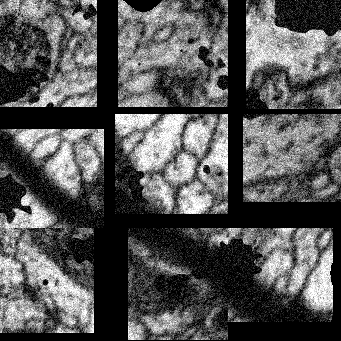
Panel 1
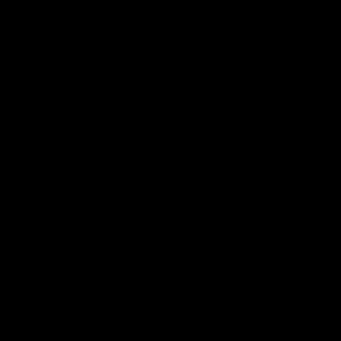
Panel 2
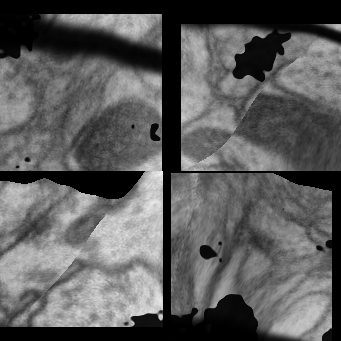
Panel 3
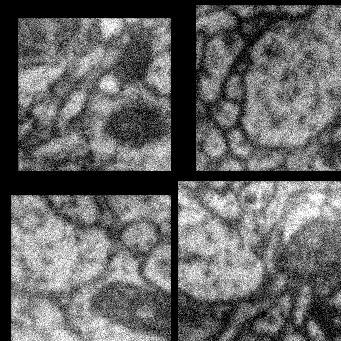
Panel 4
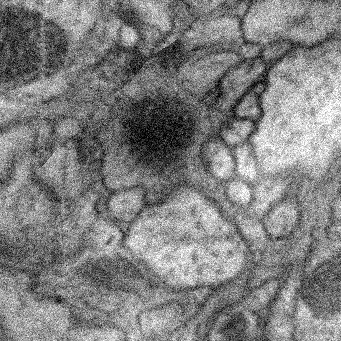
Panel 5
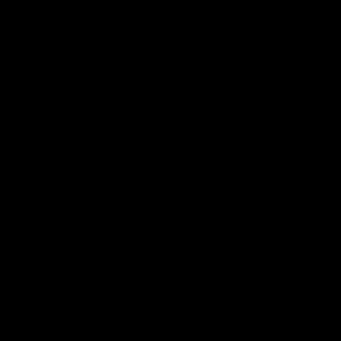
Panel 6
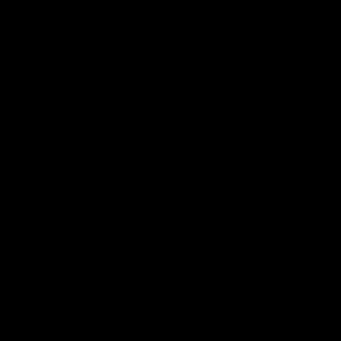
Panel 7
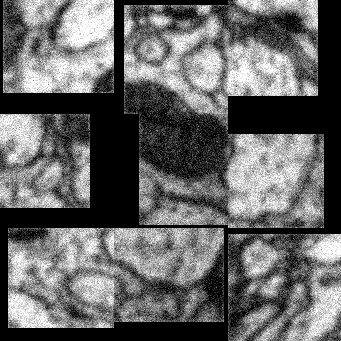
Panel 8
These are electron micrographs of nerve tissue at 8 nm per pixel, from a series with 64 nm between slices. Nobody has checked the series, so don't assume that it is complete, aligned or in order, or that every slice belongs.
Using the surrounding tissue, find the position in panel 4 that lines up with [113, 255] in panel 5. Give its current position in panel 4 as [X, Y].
[126, 284]

